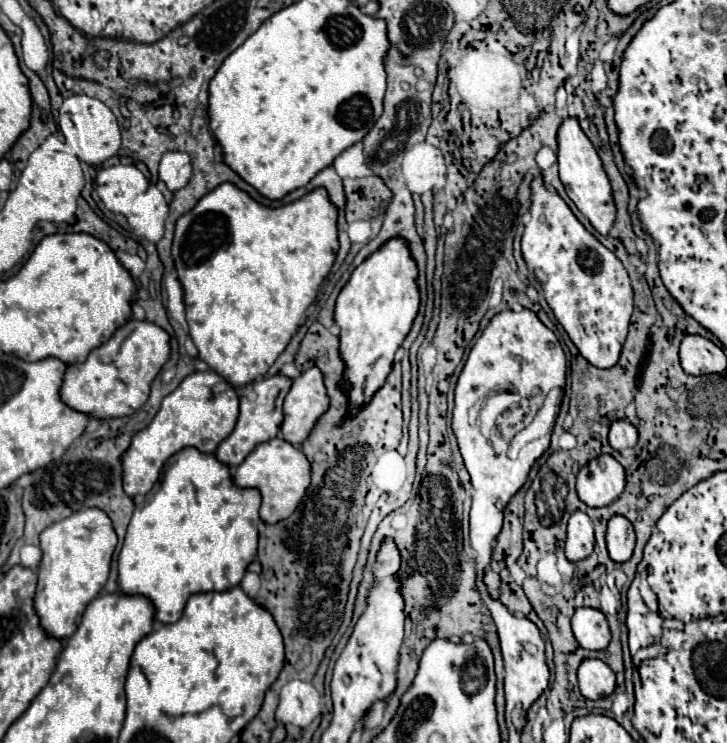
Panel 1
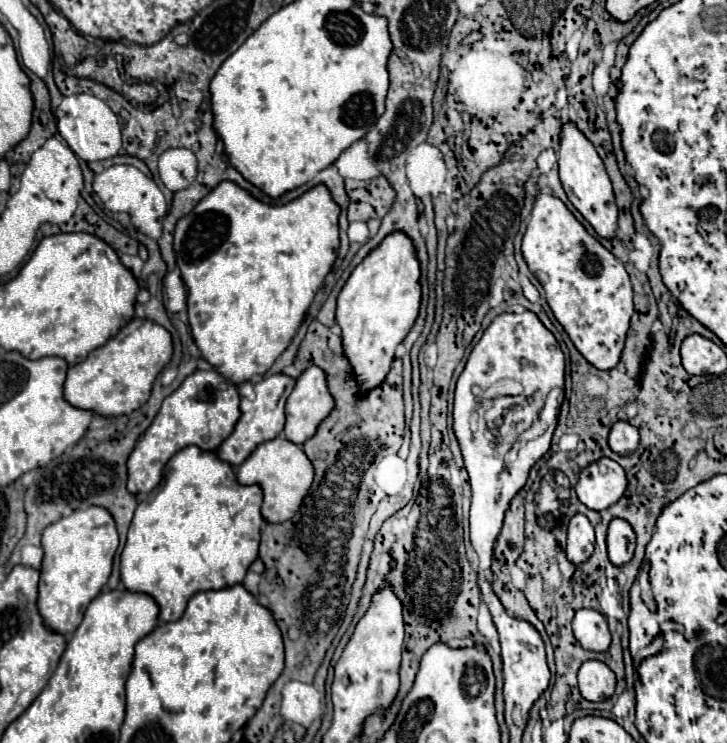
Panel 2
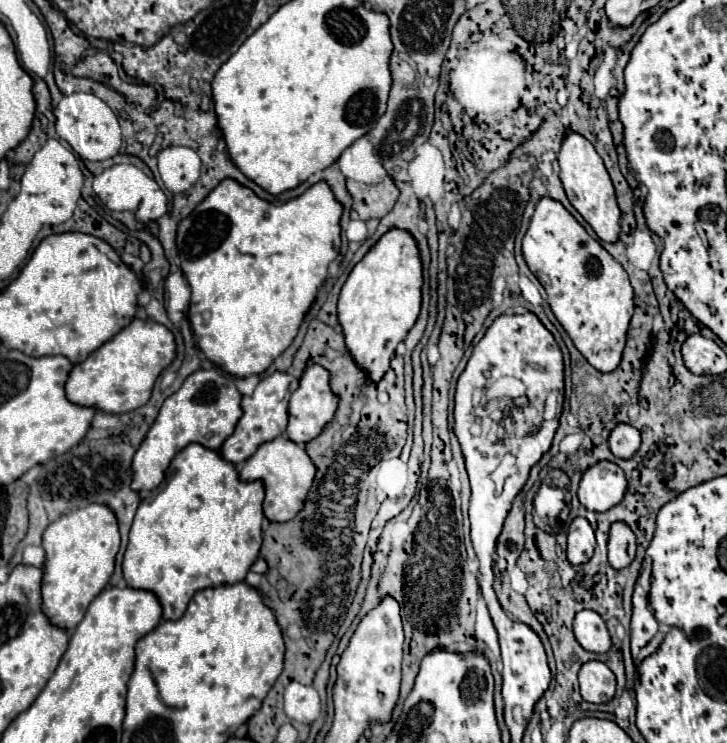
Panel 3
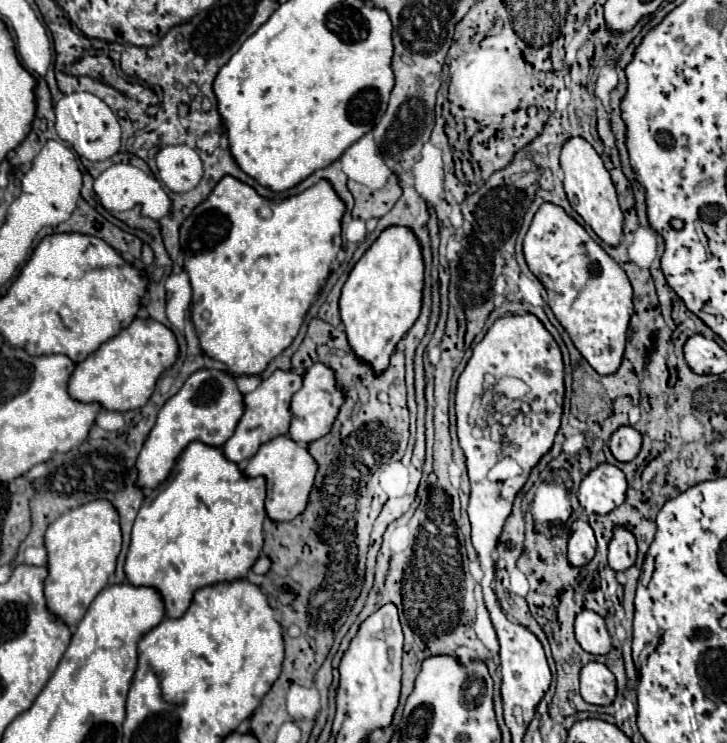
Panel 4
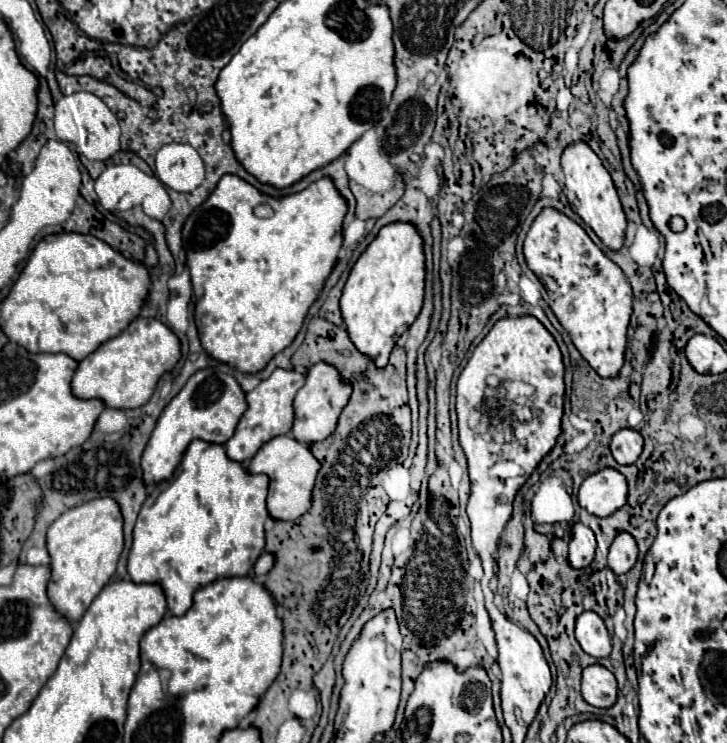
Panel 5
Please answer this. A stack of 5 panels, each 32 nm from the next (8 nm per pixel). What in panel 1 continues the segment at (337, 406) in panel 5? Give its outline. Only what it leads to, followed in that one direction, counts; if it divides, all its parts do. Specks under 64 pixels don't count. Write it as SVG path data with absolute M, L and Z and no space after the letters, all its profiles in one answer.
M312 366L294 380L284 400L284 440L300 446L328 408L330 398L324 388L324 376L316 366Z

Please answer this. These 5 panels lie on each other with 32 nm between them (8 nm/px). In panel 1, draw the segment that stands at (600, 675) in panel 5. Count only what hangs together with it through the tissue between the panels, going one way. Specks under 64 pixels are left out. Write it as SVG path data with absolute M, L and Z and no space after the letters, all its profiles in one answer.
M584 660L578 672L578 684L584 698L602 700L614 692L614 672L602 660Z

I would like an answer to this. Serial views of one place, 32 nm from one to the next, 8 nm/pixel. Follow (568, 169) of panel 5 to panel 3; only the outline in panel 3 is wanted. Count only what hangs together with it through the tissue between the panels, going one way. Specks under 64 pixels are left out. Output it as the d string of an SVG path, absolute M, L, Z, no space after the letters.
M566 132L566 138L562 142L562 150L558 154L560 162L560 178L566 190L566 196L570 204L578 210L578 214L592 226L596 236L604 242L618 242L620 240L620 208L616 202L616 192L612 186L612 180L608 176L608 170L604 168L602 158L594 150L594 146L584 140L584 136Z

